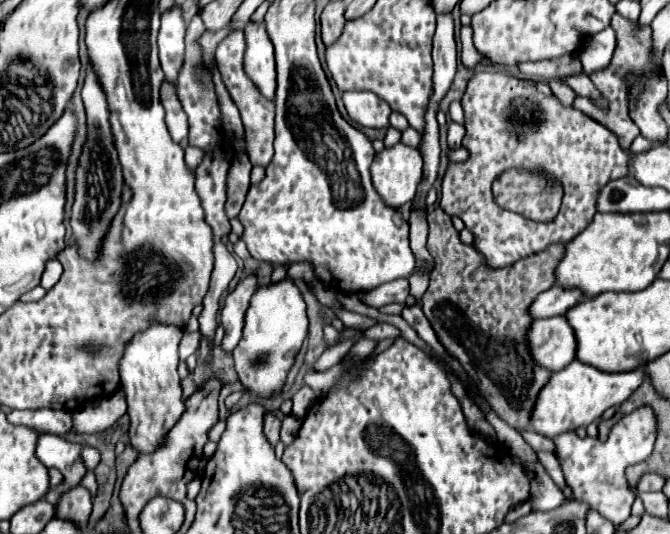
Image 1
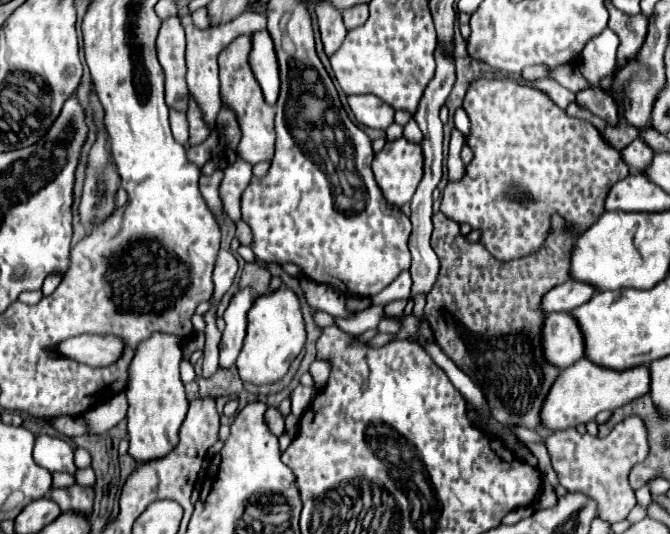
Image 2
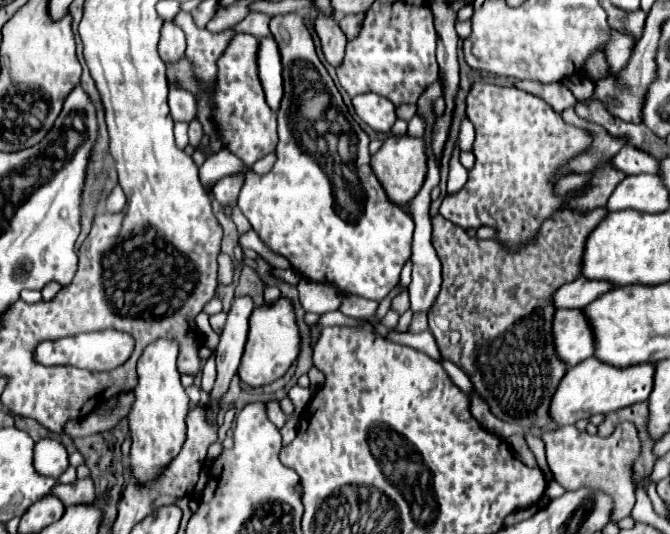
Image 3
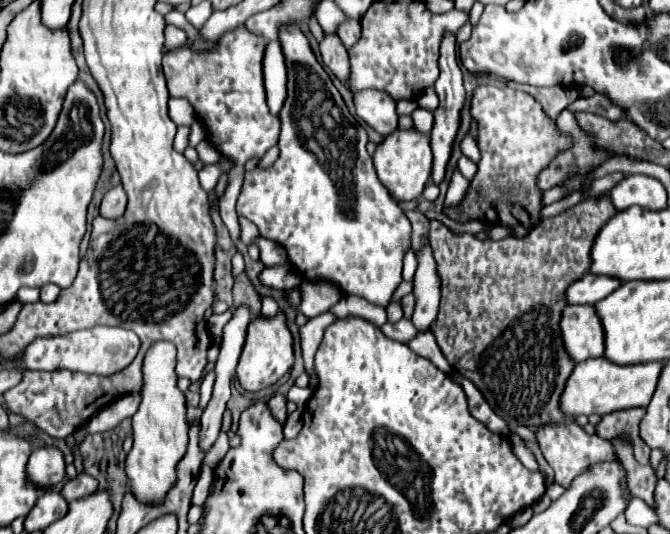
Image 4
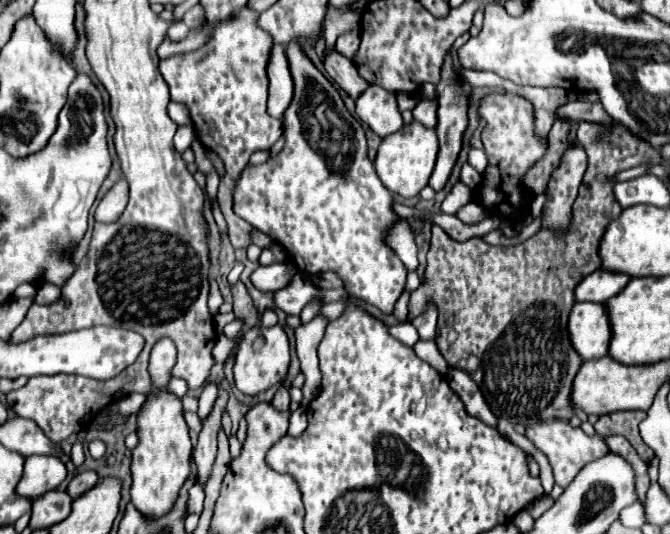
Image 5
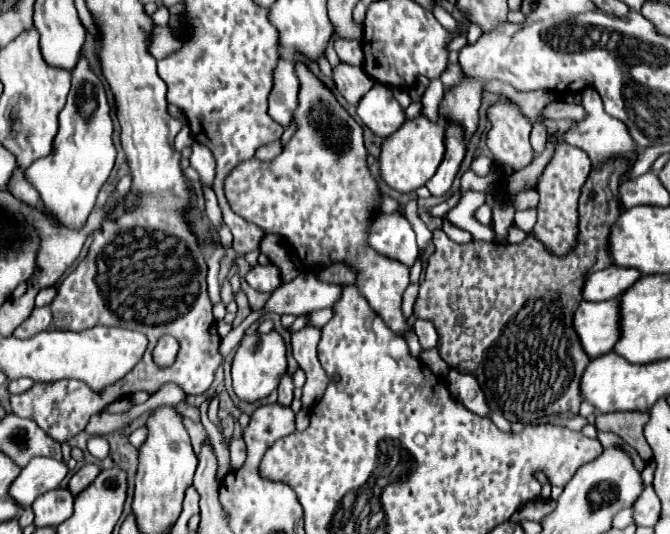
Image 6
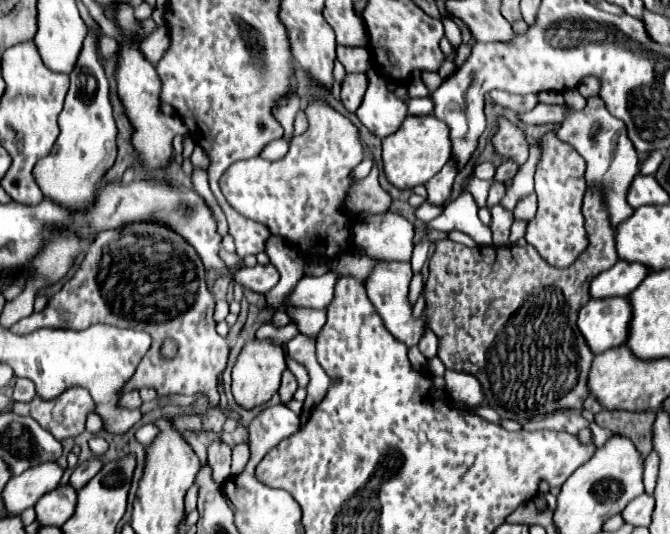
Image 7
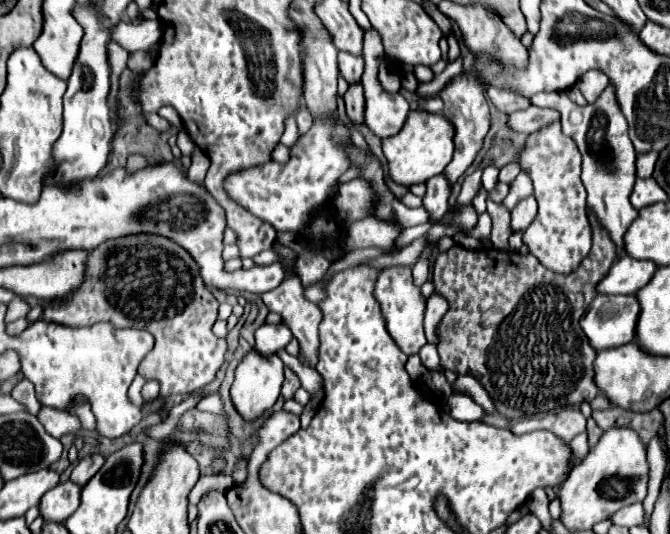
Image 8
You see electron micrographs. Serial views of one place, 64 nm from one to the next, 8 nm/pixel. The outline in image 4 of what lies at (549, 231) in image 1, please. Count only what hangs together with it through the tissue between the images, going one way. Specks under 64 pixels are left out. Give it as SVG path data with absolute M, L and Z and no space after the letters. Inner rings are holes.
M476 86L470 114L478 122L478 172L462 202L446 206L444 214L462 224L472 220L500 224L506 226L514 238L524 238L540 222L540 212L544 208L538 174L560 152L572 146L572 136L558 130L556 120L552 120L530 94L512 88Z

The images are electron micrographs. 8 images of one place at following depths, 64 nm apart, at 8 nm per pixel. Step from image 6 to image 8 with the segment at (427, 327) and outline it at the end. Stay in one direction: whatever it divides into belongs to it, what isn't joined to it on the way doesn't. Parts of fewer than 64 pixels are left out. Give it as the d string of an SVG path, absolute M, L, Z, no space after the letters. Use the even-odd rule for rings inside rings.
M434 342L424 344L418 354L420 354L420 358L422 358L422 362L424 362L426 368L430 368L430 370L440 370L440 358L438 358L436 344L434 344Z

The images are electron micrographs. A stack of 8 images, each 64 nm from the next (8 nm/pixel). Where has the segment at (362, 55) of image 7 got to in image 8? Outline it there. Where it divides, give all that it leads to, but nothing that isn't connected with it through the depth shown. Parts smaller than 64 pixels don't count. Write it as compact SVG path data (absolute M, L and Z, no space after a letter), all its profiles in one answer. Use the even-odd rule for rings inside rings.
M338 52L338 66L342 76L346 78L348 84L360 80L362 72L364 72L364 58L350 54L350 52Z

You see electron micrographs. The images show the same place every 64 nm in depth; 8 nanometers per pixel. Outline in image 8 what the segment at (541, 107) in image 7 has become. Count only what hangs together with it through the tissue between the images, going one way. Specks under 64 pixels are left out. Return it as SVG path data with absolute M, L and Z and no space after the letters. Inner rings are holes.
M530 106L526 110L518 110L510 114L508 126L516 132L526 132L532 134L552 122L560 120L560 114L554 112L552 108L540 108L540 106Z

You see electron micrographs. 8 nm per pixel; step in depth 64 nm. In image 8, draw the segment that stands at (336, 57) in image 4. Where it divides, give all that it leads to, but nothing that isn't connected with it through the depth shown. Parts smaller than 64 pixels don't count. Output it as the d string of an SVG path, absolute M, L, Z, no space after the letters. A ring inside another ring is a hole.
M354 82L348 86L344 94L344 104L346 104L346 114L354 122L362 122L362 112L364 112L364 88L360 82Z

